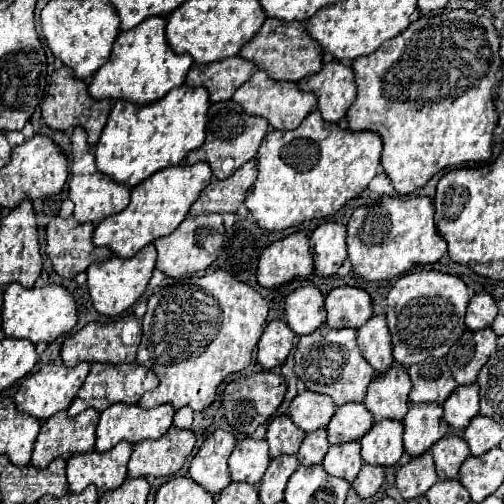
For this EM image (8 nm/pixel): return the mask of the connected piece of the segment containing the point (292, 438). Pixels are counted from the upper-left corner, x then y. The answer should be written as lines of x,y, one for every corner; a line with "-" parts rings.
290,416
272,418
268,424
268,430
266,430
270,456
276,458
280,454
296,454
304,436
306,434
292,422

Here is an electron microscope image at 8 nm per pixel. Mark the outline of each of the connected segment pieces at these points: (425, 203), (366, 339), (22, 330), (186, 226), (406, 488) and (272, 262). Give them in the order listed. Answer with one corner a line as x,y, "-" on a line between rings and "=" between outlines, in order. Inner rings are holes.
428,196
414,198
368,198
350,216
348,224
348,258
358,276
366,280
392,280
414,266
434,264
446,252
446,240
434,224
434,204
=
374,314
364,326
358,328
358,348
378,374
394,364
390,332
384,314
=
12,282
4,290
4,306
2,306
2,332
10,338
26,338
34,344
52,342
60,334
70,332
78,322
76,298
58,284
46,284
42,288
26,288
20,282
=
188,214
184,218
184,222
172,234
162,236
154,242
154,246
158,250
156,268
172,278
200,272
200,270
208,268
218,258
218,254
222,252
222,244
224,244
222,214
200,214
200,216
=
430,452
412,458
408,464
400,466
396,472
396,488
400,490
404,500
424,496
426,490
438,482
434,460
=
294,232
282,240
266,246
258,260
258,284
264,288
276,288
294,278
308,276
312,272
312,254
306,232

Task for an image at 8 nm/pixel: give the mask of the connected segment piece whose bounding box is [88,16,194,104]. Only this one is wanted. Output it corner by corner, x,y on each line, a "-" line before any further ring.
152,16
130,32
120,32
108,62
92,76
88,92
94,98
122,98
134,104
150,104
166,96
172,88
182,86
192,66
188,54
176,54
166,44
166,18

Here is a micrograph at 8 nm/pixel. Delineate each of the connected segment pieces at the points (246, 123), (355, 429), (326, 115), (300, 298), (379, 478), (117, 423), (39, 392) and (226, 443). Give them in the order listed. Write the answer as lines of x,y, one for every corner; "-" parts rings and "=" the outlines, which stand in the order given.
226,100
226,102
218,102
210,106
208,112
208,124
206,124
206,142
192,150
186,156
188,164
196,164
200,160
208,162
214,176
216,178
226,178
230,176
238,166
242,166
244,162
252,160
266,136
268,130
268,120
262,116
248,116
242,108
238,108
238,104
234,100
=
348,402
348,404
336,406
336,412
330,424
326,426
328,440
330,444
360,440
360,436
366,434
372,424
374,424
372,414
366,410
364,404
=
340,60
326,62
320,72
306,76
298,82
298,86
318,96
318,108
326,122
338,122
344,118
356,96
354,70
350,64
=
316,286
296,288
286,298
286,322
298,334
310,334
326,322
324,294
=
364,464
352,486
358,492
358,496
370,498
380,490
382,484
384,484
384,468
378,464
=
116,402
112,406
108,406
102,414
100,414
100,422
98,422
98,440
96,440
96,450
98,452
106,452
112,446
116,446
118,442
126,440
130,444
136,444
140,440
156,440
160,438
170,426
172,426
172,418
174,418
174,406
172,404
160,404
156,408
142,408
140,404
124,404
124,402
=
62,360
48,362
42,370
38,370
36,374
26,376
20,382
20,386
16,390
16,396
14,396
14,402
16,402
18,410
22,410
30,416
36,416
38,420
46,420
46,418
50,418
52,414
56,414
60,410
68,410
68,406
72,404
78,388
82,386
84,378
88,376
88,370
90,370
88,362
78,362
72,368
66,366
=
214,430
200,446
190,462
190,478
204,486
212,496
220,494
232,480
228,472
228,456
236,446
236,438
230,432

